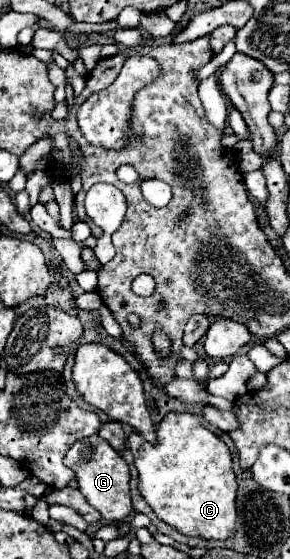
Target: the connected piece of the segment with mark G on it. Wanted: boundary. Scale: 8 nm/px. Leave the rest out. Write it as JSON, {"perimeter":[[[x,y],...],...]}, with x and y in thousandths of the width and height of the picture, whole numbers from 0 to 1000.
{"perimeter":[[[314,778],[300,785],[266,789],[231,807],[224,832],[259,843],[272,860],[272,878],[286,882],[300,900],[348,918],[362,932],[417,936],[452,921],[459,907],[452,907],[452,886],[445,886],[445,832],[355,782]]]}

